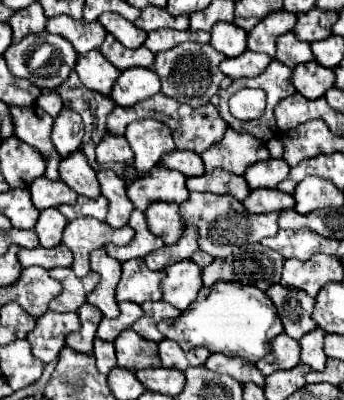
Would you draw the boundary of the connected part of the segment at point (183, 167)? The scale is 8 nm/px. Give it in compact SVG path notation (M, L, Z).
M171 151L167 155L161 157L159 161L161 167L167 167L167 169L175 169L179 173L183 173L185 177L199 177L205 173L203 169L203 161L197 153L193 151Z

